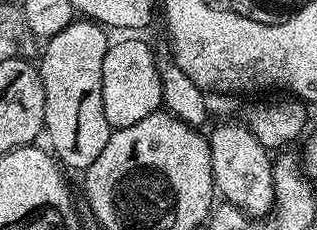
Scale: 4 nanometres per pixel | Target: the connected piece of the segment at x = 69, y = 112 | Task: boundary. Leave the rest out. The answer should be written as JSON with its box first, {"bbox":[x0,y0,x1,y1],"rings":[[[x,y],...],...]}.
{"bbox":[39,20,111,172],"rings":[[[74,20],[44,43],[39,69],[45,93],[45,129],[48,145],[62,167],[84,172],[103,152],[111,127],[103,116],[103,56],[111,45],[106,31],[90,20]]]}

